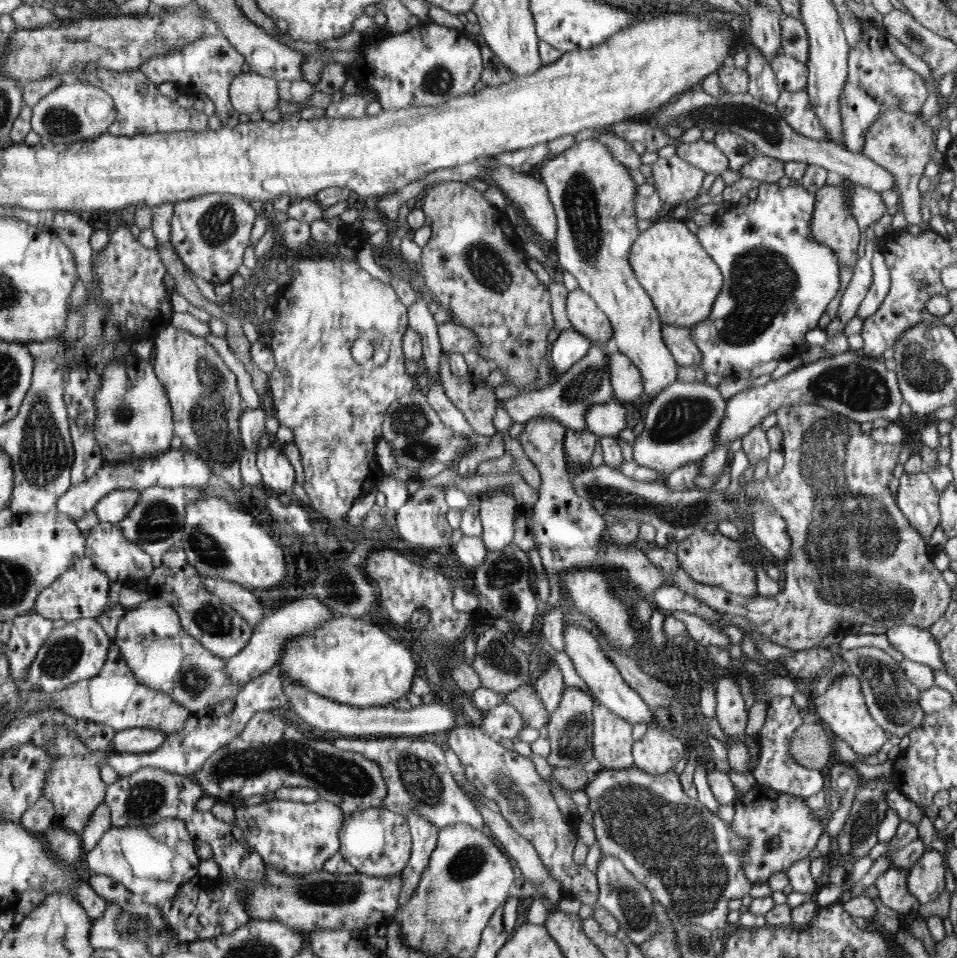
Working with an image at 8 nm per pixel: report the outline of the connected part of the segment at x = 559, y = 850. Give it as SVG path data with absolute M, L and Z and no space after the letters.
M470 723L457 724L448 731L448 740L450 750L454 750L464 765L468 782L476 786L480 794L497 803L500 816L536 849L542 864L550 868L552 878L562 884L565 895L575 897L584 905L595 906L599 901L598 874L588 870L585 864L574 864L572 852L576 836L564 820L552 785L544 781L544 774L534 768L530 757L504 748L499 740L492 739L479 726Z

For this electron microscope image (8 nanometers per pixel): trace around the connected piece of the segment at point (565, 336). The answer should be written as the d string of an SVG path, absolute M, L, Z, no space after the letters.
M574 328L562 330L549 350L548 361L554 375L568 372L591 349L591 340Z

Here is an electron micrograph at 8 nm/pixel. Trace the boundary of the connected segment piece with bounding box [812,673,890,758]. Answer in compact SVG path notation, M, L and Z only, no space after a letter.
M845 673L840 680L832 682L825 695L813 699L812 710L828 731L832 735L840 736L858 756L866 758L876 754L889 740L890 734L874 722L874 715L869 712L864 701L860 681L851 673Z

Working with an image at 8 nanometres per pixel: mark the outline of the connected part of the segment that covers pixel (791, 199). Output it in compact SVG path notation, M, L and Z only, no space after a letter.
M762 183L758 196L748 205L733 205L722 215L715 216L706 227L700 227L700 242L719 266L723 276L720 298L707 320L692 326L691 336L700 348L700 373L720 374L736 378L743 370L772 360L780 360L806 351L806 332L818 327L828 304L840 288L838 256L832 248L809 238L809 224L815 205L815 195L800 183L780 187L777 183Z

